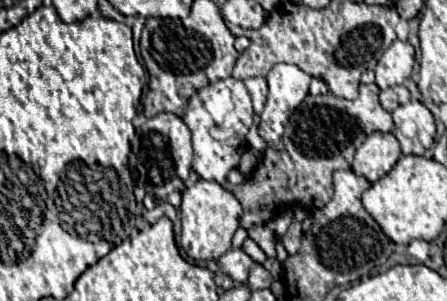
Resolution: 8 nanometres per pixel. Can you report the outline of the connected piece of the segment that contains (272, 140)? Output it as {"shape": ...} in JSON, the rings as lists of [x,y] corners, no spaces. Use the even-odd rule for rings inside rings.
{"shape":[[[275,64],[267,74],[269,94],[261,112],[259,136],[275,150],[281,150],[281,136],[299,102],[309,94],[311,76],[293,64]]]}

